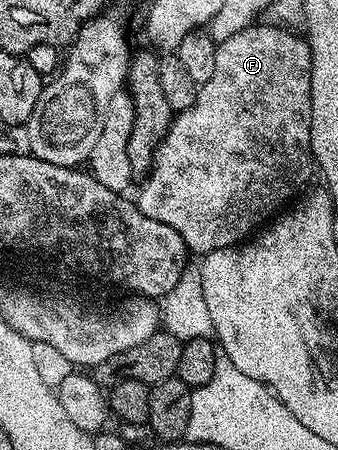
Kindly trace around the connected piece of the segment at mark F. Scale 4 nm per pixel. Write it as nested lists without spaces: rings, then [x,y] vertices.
[[[256,23],[251,28],[239,31],[237,35],[231,35],[229,39],[216,44],[217,67],[213,67],[213,79],[209,79],[203,85],[198,86],[194,109],[187,109],[184,113],[174,114],[171,126],[163,136],[159,148],[155,150],[151,172],[142,178],[143,186],[139,189],[139,197],[137,196],[139,210],[145,215],[149,215],[149,219],[153,219],[157,223],[165,223],[165,227],[173,227],[173,231],[177,231],[177,235],[181,235],[181,239],[187,244],[188,250],[192,254],[206,255],[214,249],[224,249],[230,245],[238,245],[244,239],[250,238],[264,224],[262,221],[266,217],[268,219],[274,218],[308,184],[306,181],[311,177],[311,169],[313,173],[310,44],[298,32],[292,31],[282,24],[280,26],[263,24]]]

